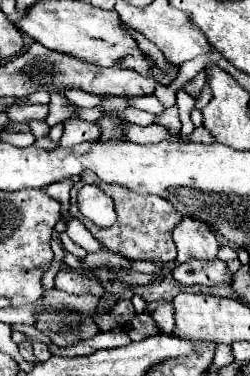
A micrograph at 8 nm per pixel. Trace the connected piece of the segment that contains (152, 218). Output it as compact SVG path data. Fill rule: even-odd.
M84 172L82 174L82 180L80 180L80 186L74 186L70 192L70 206L72 206L72 216L76 216L76 218L80 218L84 224L86 224L86 228L90 230L90 234L106 248L106 250L110 250L110 252L118 252L118 254L122 254L122 256L126 256L126 258L132 258L132 260L150 260L150 262L154 262L154 264L162 264L162 262L170 262L170 260L174 260L176 258L176 248L174 248L174 240L172 240L172 230L174 230L174 226L182 220L182 216L174 210L174 206L170 204L170 202L166 202L166 200L162 200L162 198L158 198L158 196L150 196L150 194L144 194L144 196L140 196L140 194L136 194L136 192L132 192L132 190L128 190L128 188L124 188L124 186L118 186L118 184L102 184L100 180L98 180L98 176L94 176L92 172ZM84 184L96 184L96 186L100 186L112 200L114 200L114 210L116 210L116 222L110 226L110 228L100 228L100 226L94 226L88 218L84 218L80 212L78 212L78 206L76 206L76 190L80 188L80 186L84 186Z

